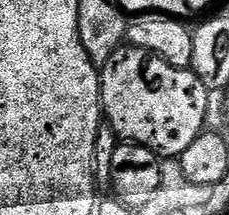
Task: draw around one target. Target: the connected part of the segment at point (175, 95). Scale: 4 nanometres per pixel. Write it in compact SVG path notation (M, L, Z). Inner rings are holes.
M123 47L114 52L106 65L101 66L100 76L105 124L123 142L148 147L162 159L178 159L184 151L188 151L192 139L207 128L206 112L210 109L212 93L190 69L177 69L142 49Z

